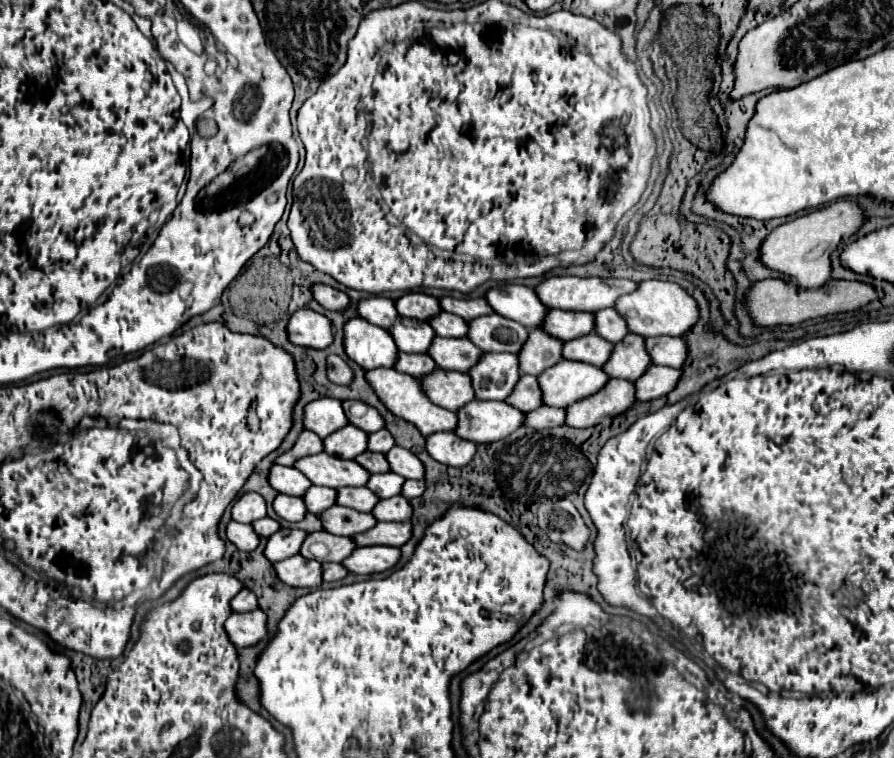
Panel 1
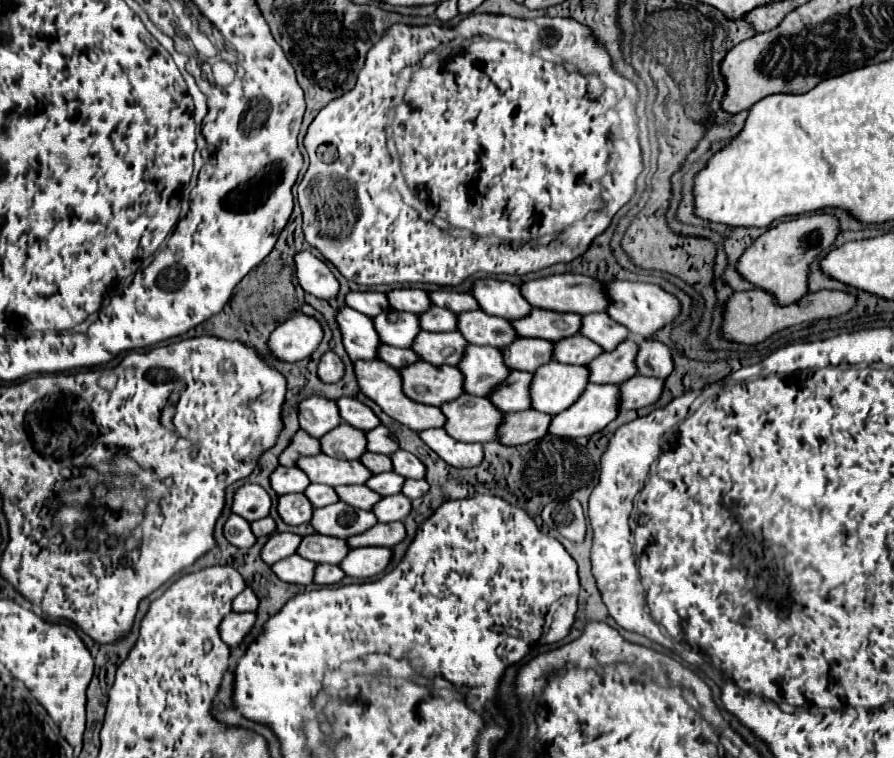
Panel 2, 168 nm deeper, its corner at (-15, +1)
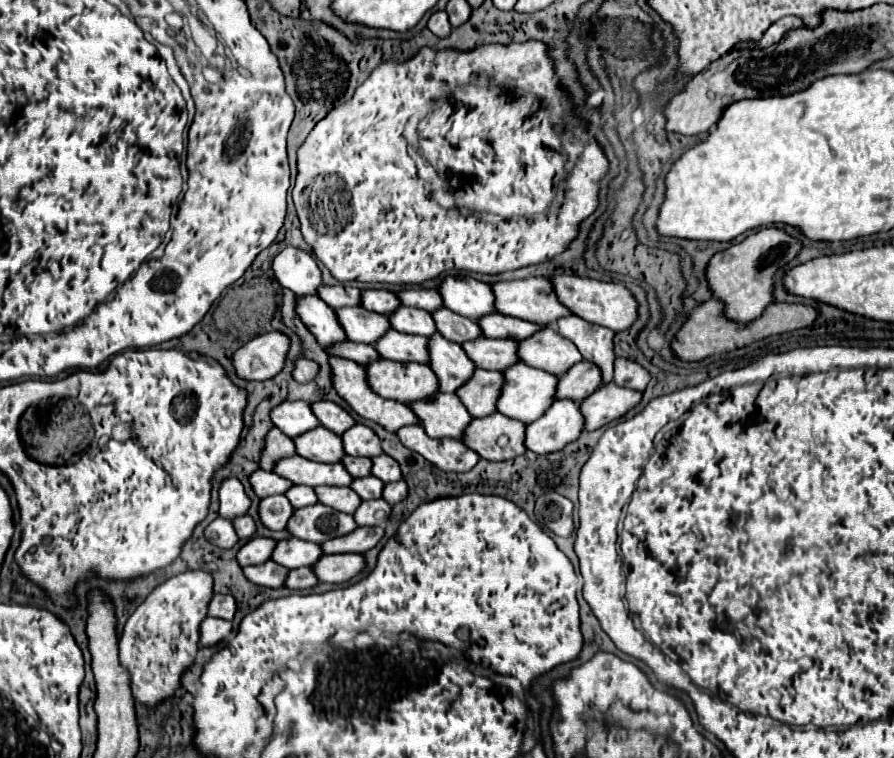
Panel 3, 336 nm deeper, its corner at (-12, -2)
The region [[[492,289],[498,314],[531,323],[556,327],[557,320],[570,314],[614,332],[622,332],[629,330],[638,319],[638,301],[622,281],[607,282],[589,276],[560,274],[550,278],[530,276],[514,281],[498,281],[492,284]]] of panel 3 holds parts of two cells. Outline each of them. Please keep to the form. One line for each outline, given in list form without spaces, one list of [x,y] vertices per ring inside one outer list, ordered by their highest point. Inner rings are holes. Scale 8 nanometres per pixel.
[[[553,275],[549,278],[556,291],[557,299],[568,307],[573,315],[595,325],[612,329],[614,332],[629,330],[638,319],[639,304],[622,281],[607,282],[589,276]]]
[[[530,276],[514,281],[498,281],[492,284],[492,289],[493,295],[496,296],[496,312],[501,315],[509,315],[551,327],[556,327],[556,322],[561,317],[573,315],[572,311],[557,299],[556,291],[554,291],[549,277]]]

